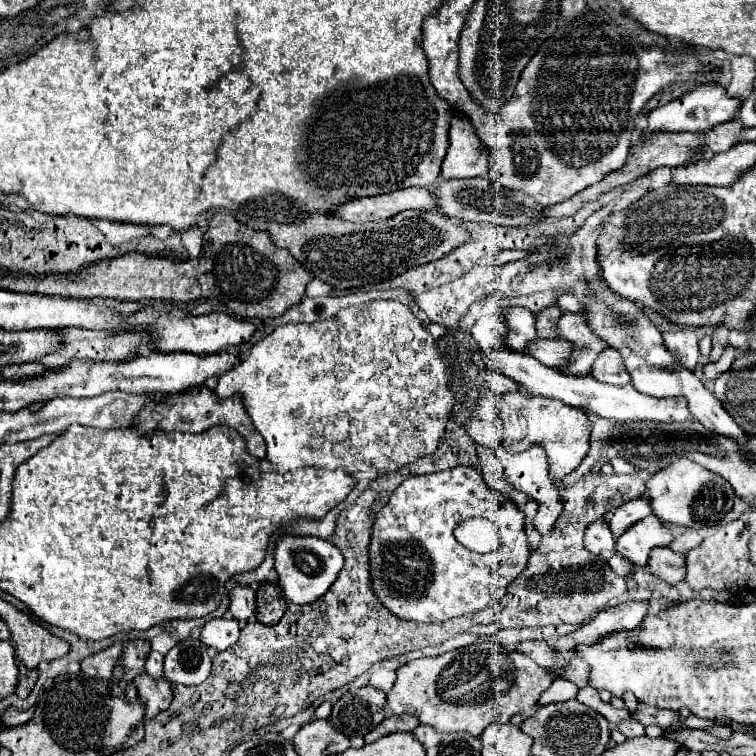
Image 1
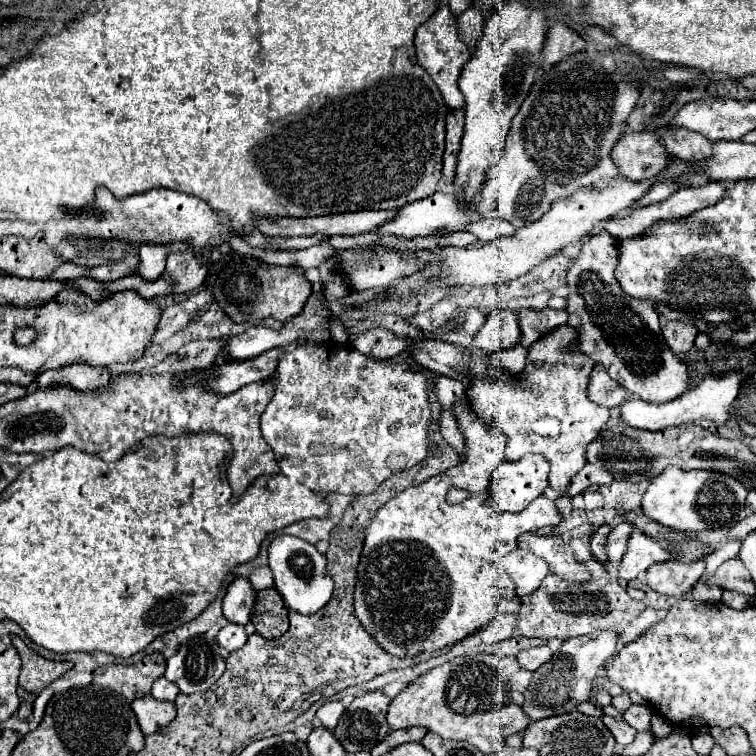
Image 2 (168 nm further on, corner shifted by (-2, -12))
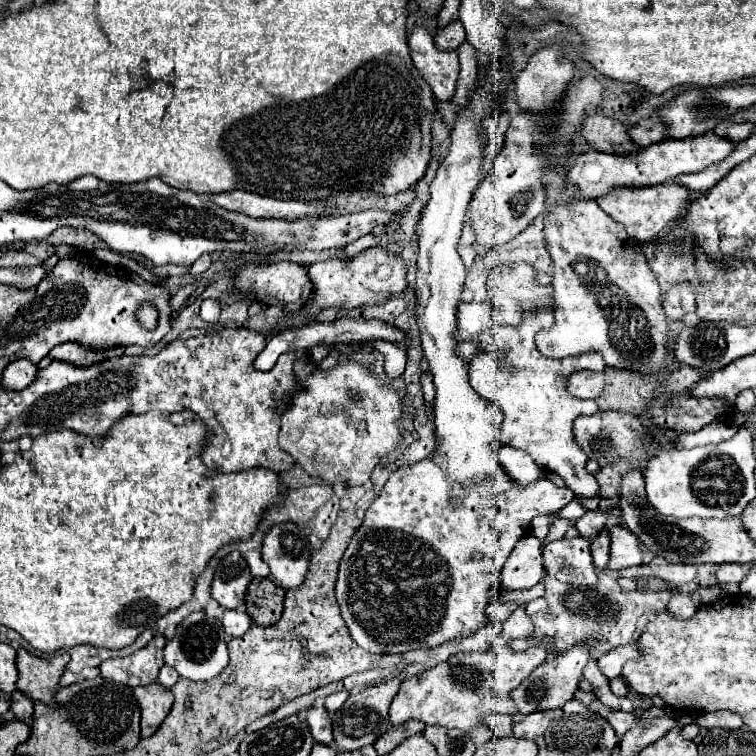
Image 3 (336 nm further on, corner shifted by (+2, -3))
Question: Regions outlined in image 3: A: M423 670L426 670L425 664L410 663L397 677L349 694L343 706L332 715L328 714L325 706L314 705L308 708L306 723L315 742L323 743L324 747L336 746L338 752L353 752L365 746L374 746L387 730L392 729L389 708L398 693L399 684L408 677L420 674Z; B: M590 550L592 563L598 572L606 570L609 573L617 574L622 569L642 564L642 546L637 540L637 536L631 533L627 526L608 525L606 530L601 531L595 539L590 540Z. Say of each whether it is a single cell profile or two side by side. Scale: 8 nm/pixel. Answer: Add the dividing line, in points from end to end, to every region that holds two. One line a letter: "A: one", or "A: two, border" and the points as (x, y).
A: two, border (331, 715), (331, 731), (334, 745)
B: two, border (606, 530), (610, 540), (609, 558), (606, 565), (608, 570)

